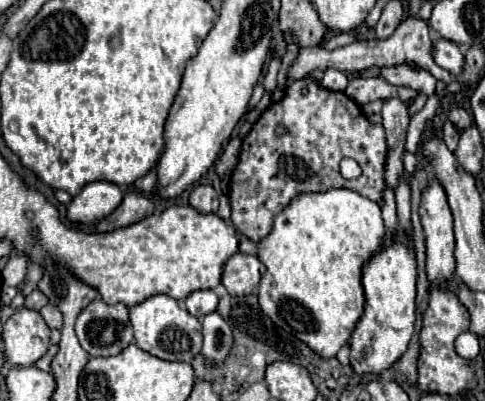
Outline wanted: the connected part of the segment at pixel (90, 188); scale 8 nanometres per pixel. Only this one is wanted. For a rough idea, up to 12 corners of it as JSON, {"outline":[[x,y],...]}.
{"outline":[[90,182],[68,204],[68,220],[98,224],[120,206],[112,182]]}

